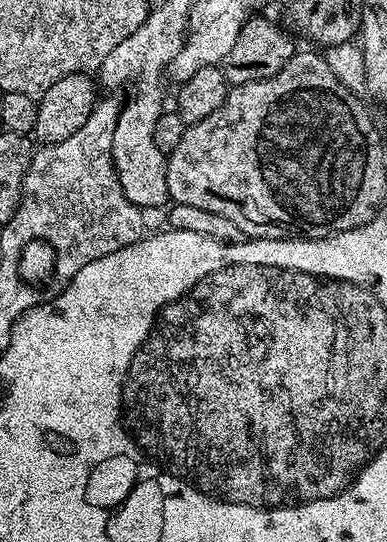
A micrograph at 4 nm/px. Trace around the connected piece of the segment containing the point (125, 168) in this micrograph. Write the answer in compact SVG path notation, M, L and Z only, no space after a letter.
M141 92L126 108L124 105L118 111L117 125L113 135L113 168L117 172L117 181L121 183L121 189L127 199L140 209L147 206L165 208L170 203L169 191L167 190L167 174L165 173L167 156L166 153L159 150L159 146L155 146L155 138L153 137L154 119L154 113L149 113L149 96L147 93Z

